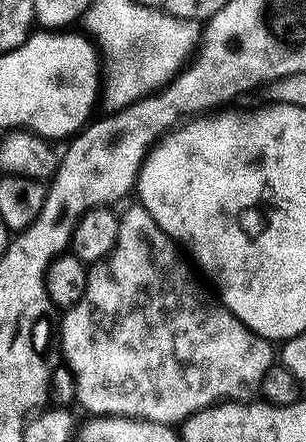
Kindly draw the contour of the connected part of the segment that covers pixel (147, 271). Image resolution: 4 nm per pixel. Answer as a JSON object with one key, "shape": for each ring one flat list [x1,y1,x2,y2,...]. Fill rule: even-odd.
{"shape":[[142,204,134,205,119,214,117,244,113,252,108,258,94,263,88,269,85,296,81,296,81,300,77,300,77,304,70,306,62,315,63,327,59,330,59,342,63,345,62,361,75,377,75,397,78,405,83,405,88,410,86,413,91,416,143,418,146,422,182,424,190,414,196,414,198,410,203,410,207,406,214,406,224,400,241,402,250,399,259,389,261,376,265,376,265,372,269,372,269,368,276,361,277,354,272,343,257,332,253,332,241,320,237,320,237,316,233,316,229,308,224,306,214,293,203,294,198,280,195,279,196,271,189,265,188,259,179,258,181,250,175,239,169,237,156,224,153,216,149,216,149,212]]}

